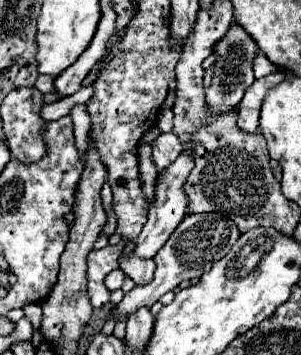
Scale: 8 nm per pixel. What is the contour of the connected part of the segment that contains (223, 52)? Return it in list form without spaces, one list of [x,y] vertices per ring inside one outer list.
[[[231,24],[229,32],[215,46],[215,64],[205,72],[205,100],[213,112],[227,112],[237,106],[243,98],[245,88],[249,88],[255,80],[253,76],[253,56],[259,52],[253,38],[237,24]]]

